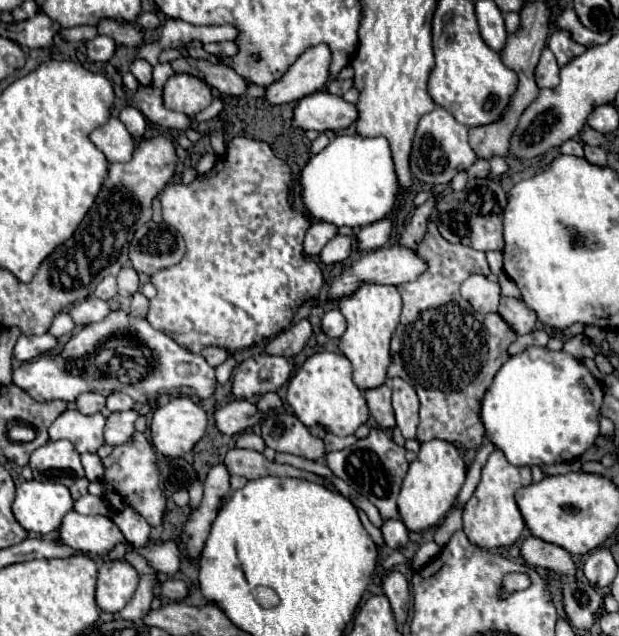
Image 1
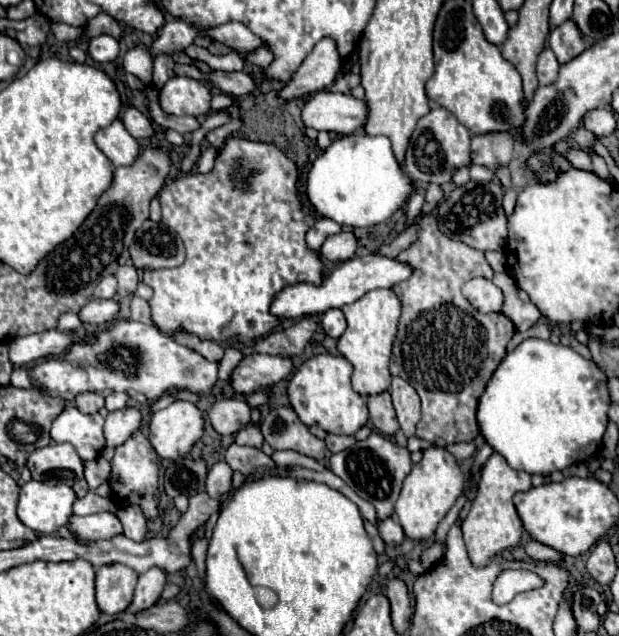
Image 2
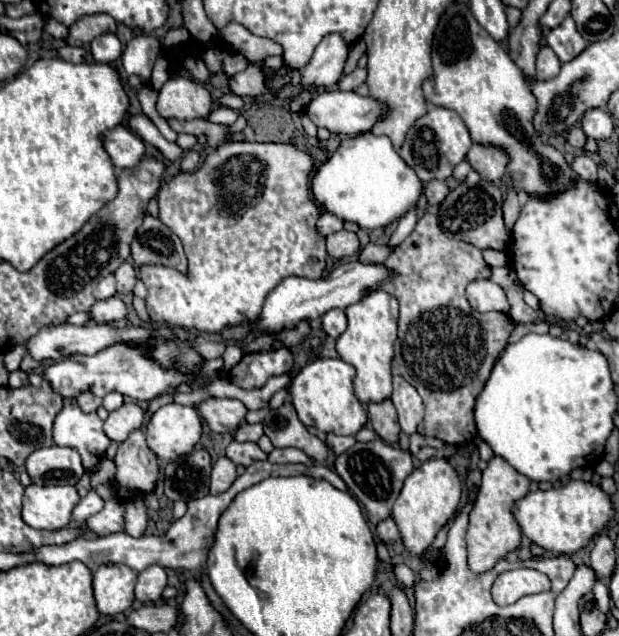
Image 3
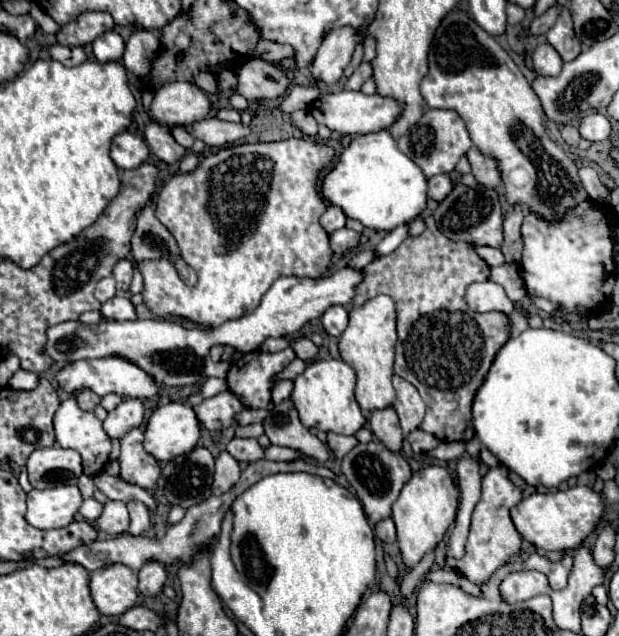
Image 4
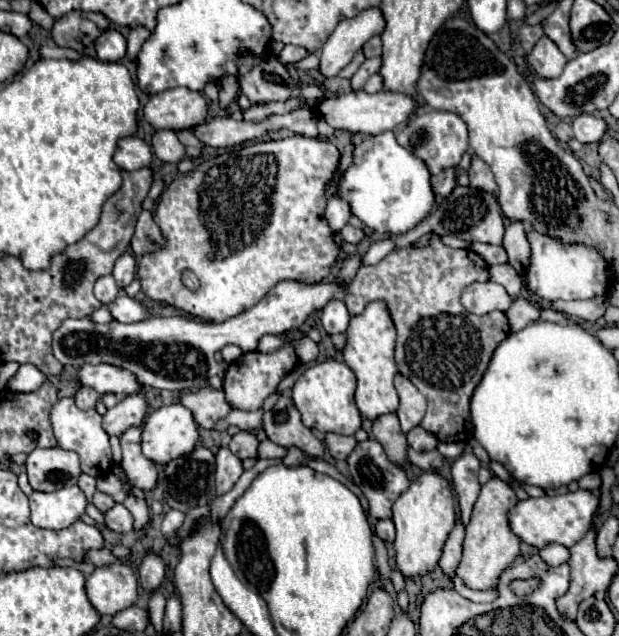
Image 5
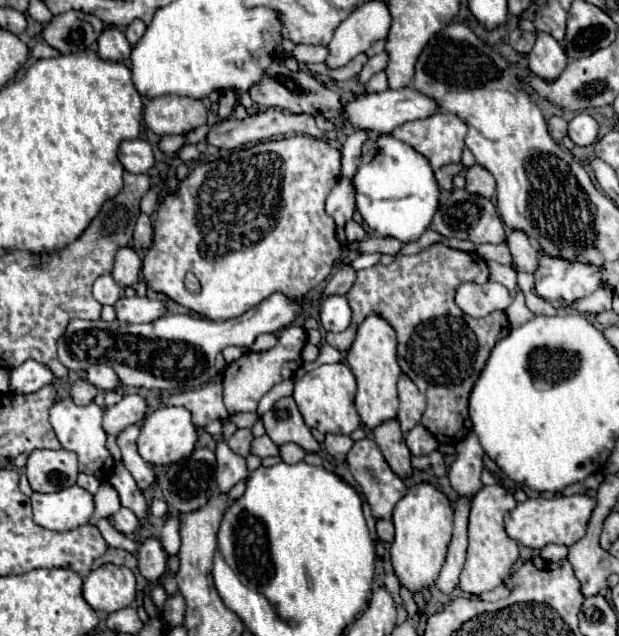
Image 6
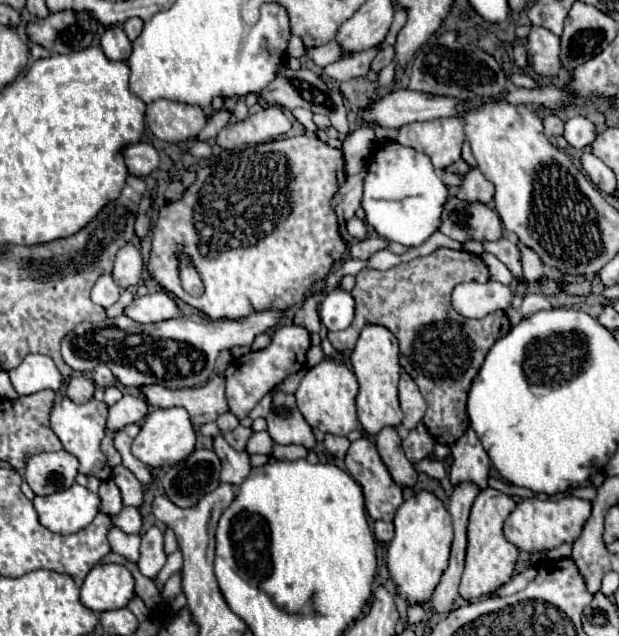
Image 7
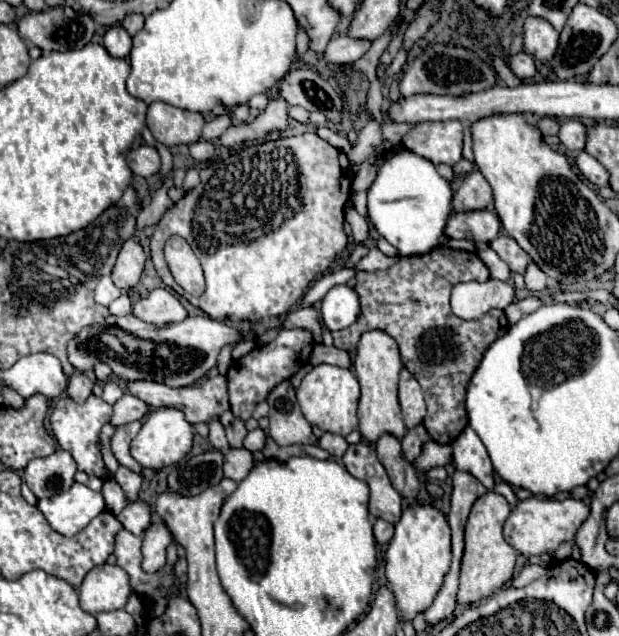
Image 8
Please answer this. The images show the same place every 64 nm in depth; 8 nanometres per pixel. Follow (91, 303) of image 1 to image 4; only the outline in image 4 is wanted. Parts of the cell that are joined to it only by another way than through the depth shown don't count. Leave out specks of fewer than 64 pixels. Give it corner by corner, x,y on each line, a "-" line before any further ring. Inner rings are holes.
114,296
112,300
104,302
100,308
102,318
106,320
136,320
136,312
132,302
126,296

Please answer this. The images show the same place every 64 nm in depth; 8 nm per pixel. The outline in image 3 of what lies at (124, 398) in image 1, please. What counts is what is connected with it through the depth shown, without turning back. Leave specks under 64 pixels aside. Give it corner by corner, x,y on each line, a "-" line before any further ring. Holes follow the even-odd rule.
110,392
110,394
106,394
106,396
104,396
104,402
102,402
102,406
104,406
108,412
120,408
122,404
124,404
124,396
118,394
118,392

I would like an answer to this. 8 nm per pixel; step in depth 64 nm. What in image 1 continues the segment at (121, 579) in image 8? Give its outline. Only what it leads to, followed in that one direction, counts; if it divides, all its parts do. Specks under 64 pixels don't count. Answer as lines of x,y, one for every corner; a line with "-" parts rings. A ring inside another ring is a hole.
110,560
98,568
96,582
96,604
104,612
122,610
132,598
136,586
140,582
140,574
126,562

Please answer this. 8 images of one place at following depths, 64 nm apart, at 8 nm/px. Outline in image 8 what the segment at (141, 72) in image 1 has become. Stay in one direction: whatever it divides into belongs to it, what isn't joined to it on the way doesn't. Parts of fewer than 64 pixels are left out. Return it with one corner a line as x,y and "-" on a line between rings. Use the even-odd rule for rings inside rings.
130,14
130,16
126,16
126,18
122,20
122,26
126,28
126,32
128,32
130,36
134,36
134,34
144,26
144,16
140,16
140,14

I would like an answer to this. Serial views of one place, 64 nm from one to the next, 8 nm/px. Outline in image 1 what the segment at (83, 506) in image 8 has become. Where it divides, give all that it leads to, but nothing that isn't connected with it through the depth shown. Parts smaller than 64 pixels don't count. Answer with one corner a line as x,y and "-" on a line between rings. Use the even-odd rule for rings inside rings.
28,480
16,486
12,512
24,530
48,534
60,526
62,516
72,510
72,504
74,502
66,486

